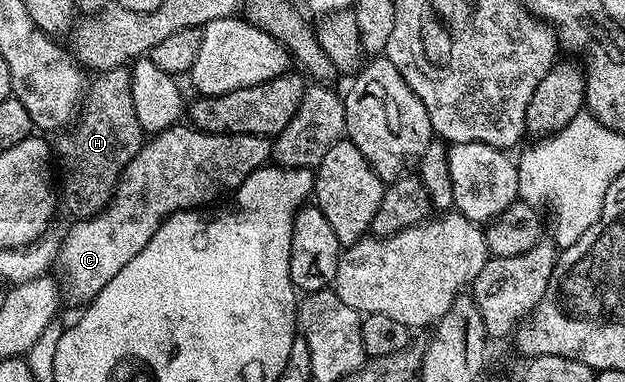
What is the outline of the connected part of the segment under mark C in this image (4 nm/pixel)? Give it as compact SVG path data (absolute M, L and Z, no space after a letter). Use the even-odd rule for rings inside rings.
M176 124L156 133L154 136L148 137L144 141L143 146L137 152L137 156L133 156L133 160L129 160L129 164L123 169L123 174L119 178L119 183L115 186L115 192L111 196L111 202L100 214L95 214L92 218L80 218L67 230L67 235L62 235L59 244L59 256L57 259L58 277L61 279L61 290L64 295L67 294L75 302L90 303L95 298L101 288L105 288L105 284L109 284L109 280L113 280L113 276L117 276L117 272L121 272L121 268L125 268L125 264L129 264L129 260L133 260L133 256L137 256L137 252L141 252L141 248L145 248L145 244L149 244L149 240L153 240L153 232L157 232L157 228L166 220L170 214L176 214L182 210L193 210L203 208L206 202L214 200L218 194L230 195L238 190L239 185L249 177L254 170L260 170L263 166L268 165L269 159L273 154L273 142L270 137L261 134L210 134L204 130L196 130L187 124Z

